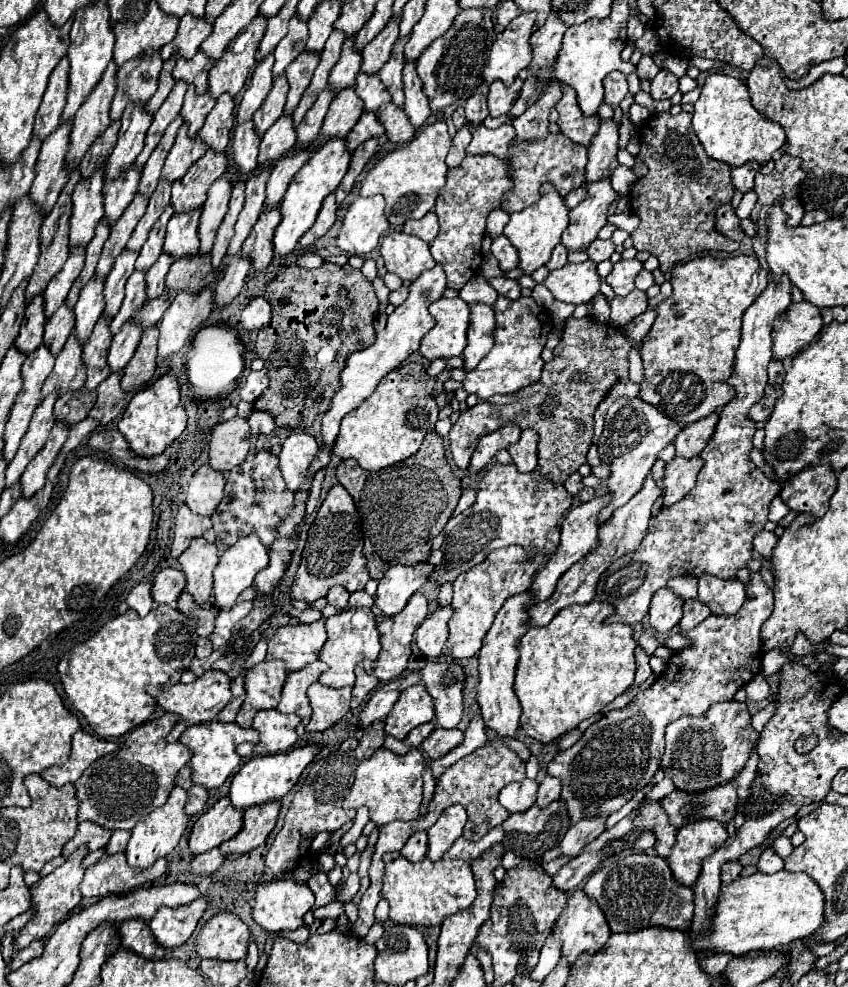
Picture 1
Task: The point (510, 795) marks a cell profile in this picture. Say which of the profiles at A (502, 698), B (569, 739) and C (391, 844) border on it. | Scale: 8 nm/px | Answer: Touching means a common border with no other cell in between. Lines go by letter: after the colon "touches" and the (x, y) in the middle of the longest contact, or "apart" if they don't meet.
A: apart
B: apart
C: touches (501, 791)

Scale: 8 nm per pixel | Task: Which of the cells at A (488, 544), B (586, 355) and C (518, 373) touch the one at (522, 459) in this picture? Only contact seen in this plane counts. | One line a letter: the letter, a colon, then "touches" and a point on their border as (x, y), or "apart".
A: touches (521, 471)
B: touches (537, 444)
C: apart

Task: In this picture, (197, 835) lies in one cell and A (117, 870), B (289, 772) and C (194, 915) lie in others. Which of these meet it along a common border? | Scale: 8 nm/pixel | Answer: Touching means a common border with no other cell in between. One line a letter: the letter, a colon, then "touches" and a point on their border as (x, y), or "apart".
A: apart
B: touches (233, 805)
C: apart

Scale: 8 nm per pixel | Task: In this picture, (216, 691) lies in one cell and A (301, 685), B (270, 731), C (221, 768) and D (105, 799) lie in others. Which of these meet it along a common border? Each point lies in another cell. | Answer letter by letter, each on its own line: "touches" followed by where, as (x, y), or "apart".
A: apart
B: apart
C: touches (195, 725)
D: touches (173, 727)

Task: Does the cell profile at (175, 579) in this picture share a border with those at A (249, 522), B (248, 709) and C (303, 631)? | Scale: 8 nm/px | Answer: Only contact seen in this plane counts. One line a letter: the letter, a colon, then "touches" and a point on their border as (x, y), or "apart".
A: apart
B: apart
C: apart

